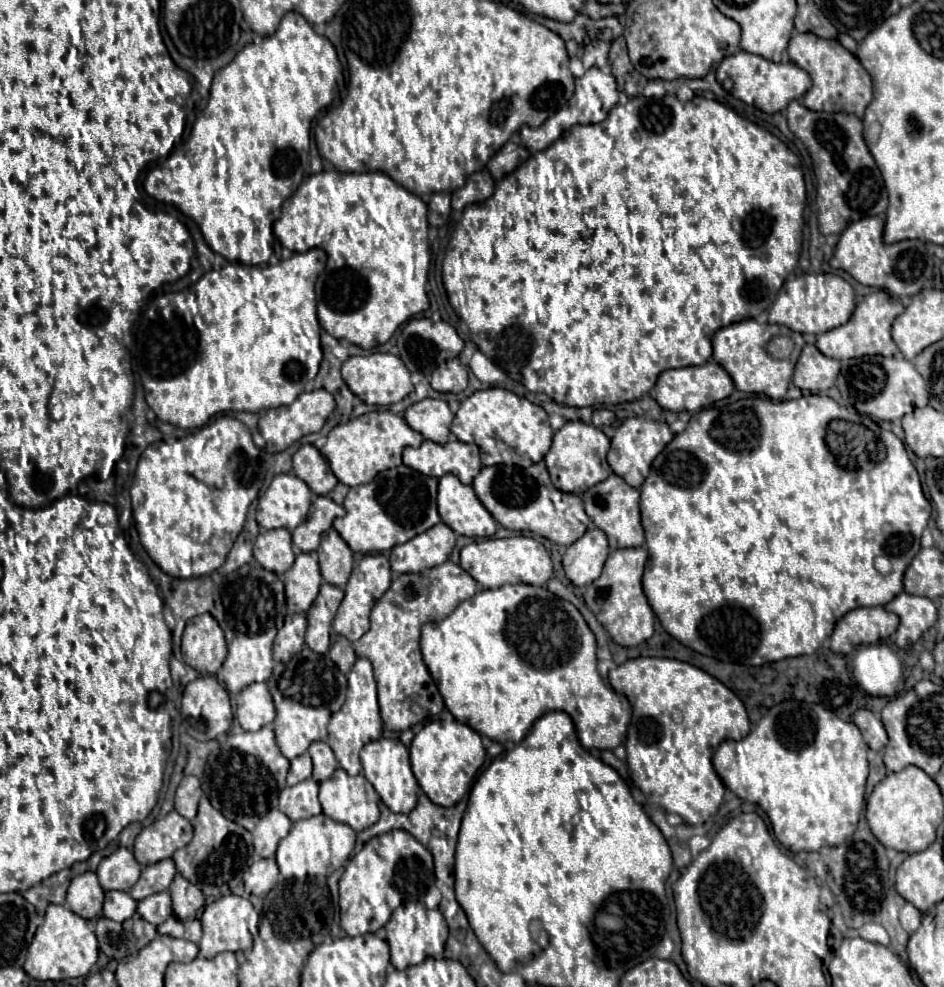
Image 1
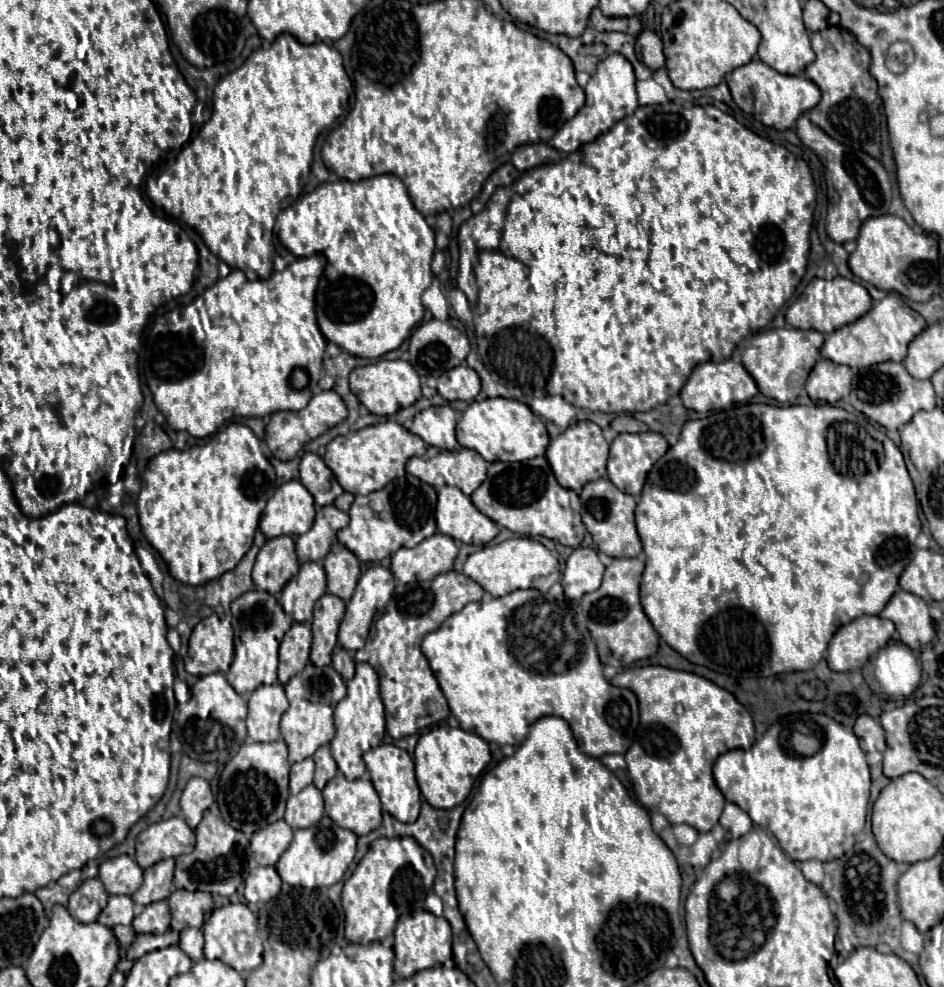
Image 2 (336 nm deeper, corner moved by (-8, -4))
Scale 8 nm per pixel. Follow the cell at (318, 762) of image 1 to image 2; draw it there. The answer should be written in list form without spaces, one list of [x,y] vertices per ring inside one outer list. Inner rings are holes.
[[[327,745],[319,747],[315,751],[313,759],[315,759],[315,787],[323,789],[325,783],[335,777],[337,763],[335,763],[335,759],[333,759],[333,755],[331,755],[331,751],[329,751]]]

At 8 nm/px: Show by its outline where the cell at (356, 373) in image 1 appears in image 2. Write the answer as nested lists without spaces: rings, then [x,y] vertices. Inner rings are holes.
[[[377,361],[365,367],[357,367],[349,375],[351,391],[357,395],[357,399],[369,409],[369,413],[375,415],[393,415],[403,407],[413,405],[421,397],[421,385],[419,375],[415,375],[415,369],[407,361]]]

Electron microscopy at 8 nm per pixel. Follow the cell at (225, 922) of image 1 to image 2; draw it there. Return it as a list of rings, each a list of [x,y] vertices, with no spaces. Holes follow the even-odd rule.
[[[231,903],[225,907],[219,907],[211,913],[211,917],[203,925],[205,933],[205,957],[207,959],[219,959],[227,965],[231,965],[235,971],[251,971],[261,965],[263,957],[263,941],[257,935],[257,917],[245,903]]]

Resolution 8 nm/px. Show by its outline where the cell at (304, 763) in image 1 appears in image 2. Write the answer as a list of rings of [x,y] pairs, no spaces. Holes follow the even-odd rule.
[[[305,759],[291,765],[291,783],[289,783],[291,793],[299,793],[303,787],[313,783],[313,769],[315,769],[313,759]]]

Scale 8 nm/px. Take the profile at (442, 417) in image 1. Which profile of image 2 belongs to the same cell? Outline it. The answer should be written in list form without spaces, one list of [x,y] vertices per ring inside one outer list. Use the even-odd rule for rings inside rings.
[[[439,405],[419,411],[409,431],[419,435],[427,445],[451,451],[457,445],[455,425],[457,425],[455,411],[449,405]]]

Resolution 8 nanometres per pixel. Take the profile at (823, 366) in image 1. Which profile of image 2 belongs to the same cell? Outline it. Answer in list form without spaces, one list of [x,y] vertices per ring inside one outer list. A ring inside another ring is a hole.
[[[819,359],[807,377],[805,389],[815,403],[835,403],[849,395],[851,389],[851,369],[839,367],[829,359]]]

